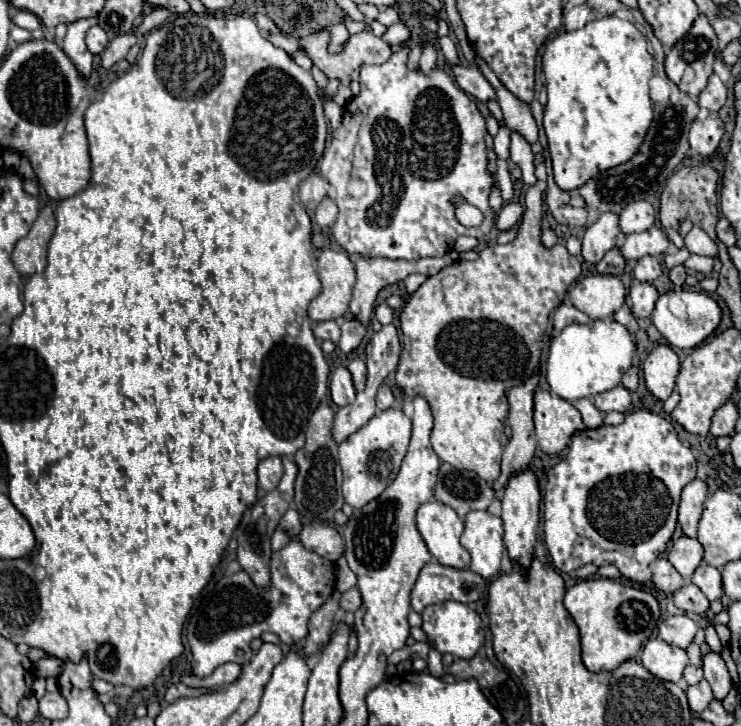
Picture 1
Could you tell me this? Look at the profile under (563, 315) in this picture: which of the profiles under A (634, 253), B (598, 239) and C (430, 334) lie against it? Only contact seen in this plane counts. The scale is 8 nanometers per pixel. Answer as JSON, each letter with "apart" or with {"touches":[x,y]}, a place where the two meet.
{"A":"apart","B":"apart","C":{"touches":[554,310]}}

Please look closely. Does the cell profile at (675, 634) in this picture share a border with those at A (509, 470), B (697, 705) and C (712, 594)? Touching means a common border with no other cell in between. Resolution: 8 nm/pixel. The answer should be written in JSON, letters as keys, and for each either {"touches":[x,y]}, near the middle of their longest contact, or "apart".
{"A":"apart","B":"apart","C":"apart"}

